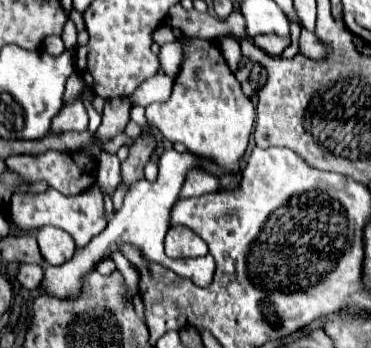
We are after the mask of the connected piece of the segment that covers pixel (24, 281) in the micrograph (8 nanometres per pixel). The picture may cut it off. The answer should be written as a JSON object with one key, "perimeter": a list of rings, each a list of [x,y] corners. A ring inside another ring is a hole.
{"perimeter":[[[20,264],[16,280],[20,282],[22,288],[36,290],[40,286],[40,282],[42,282],[42,276],[44,276],[44,270],[40,266],[36,266],[36,264]]]}

